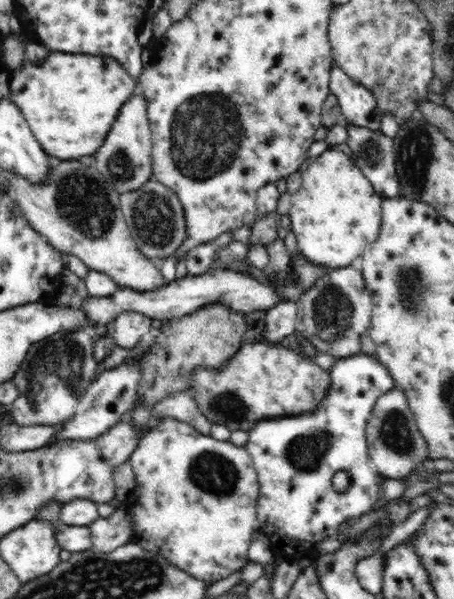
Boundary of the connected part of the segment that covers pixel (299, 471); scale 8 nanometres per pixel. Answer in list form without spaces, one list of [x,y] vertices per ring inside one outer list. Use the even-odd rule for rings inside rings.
[[[359,353],[354,356],[349,356],[346,358],[338,358],[333,367],[329,371],[329,391],[325,393],[325,399],[317,405],[317,409],[313,411],[307,411],[307,413],[301,413],[301,415],[288,415],[285,417],[273,417],[273,419],[263,419],[263,421],[257,421],[257,425],[253,425],[251,431],[247,431],[249,434],[248,442],[244,445],[244,448],[249,452],[252,459],[253,467],[257,472],[258,482],[259,482],[259,497],[257,497],[257,528],[265,533],[271,540],[272,546],[275,549],[280,549],[285,551],[285,554],[290,558],[293,554],[297,554],[300,551],[305,551],[316,547],[320,541],[327,539],[327,537],[332,538],[344,538],[342,535],[342,530],[339,529],[339,525],[346,524],[350,519],[355,519],[360,517],[365,513],[369,513],[373,509],[373,505],[377,503],[379,499],[379,493],[381,493],[381,487],[384,486],[383,478],[377,468],[373,467],[370,461],[370,455],[368,452],[368,443],[366,440],[366,425],[372,414],[373,406],[381,394],[387,393],[389,389],[395,388],[393,384],[393,378],[391,377],[389,370],[380,362],[377,361],[375,356],[370,356],[367,354]],[[337,471],[347,471],[350,479],[351,487],[346,492],[337,492],[333,486],[333,475]]]

